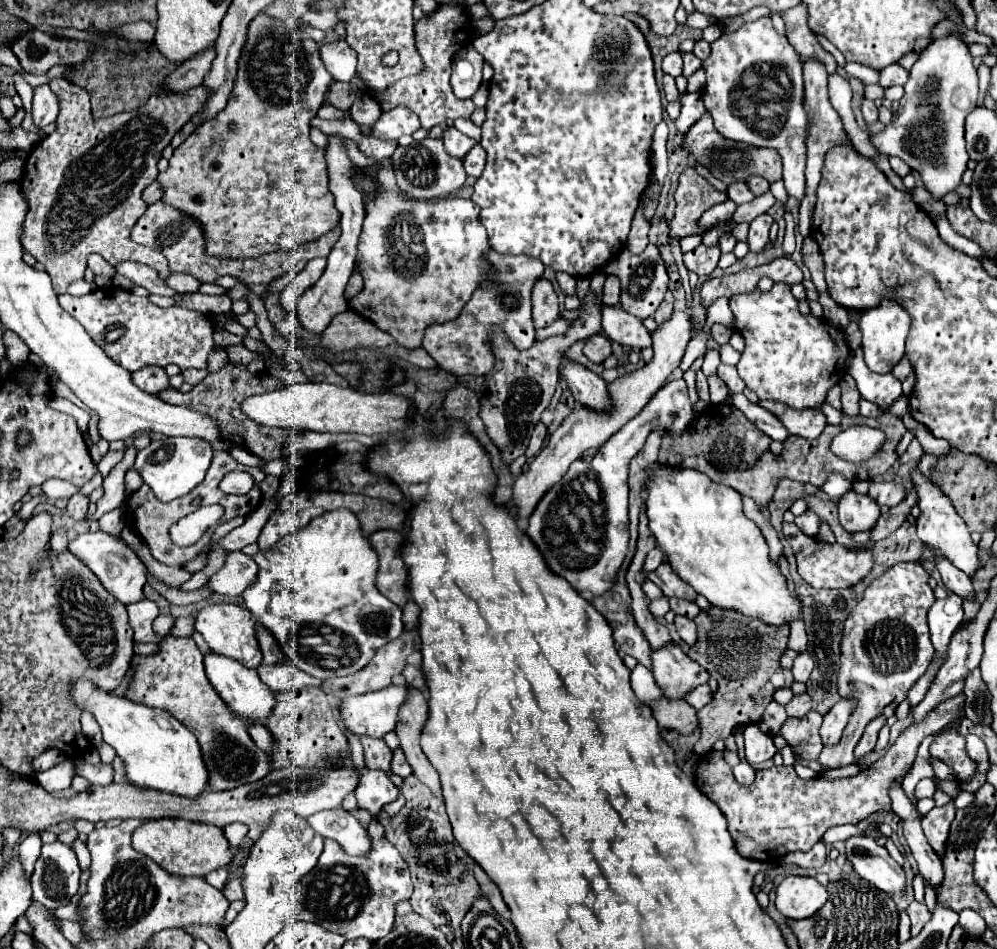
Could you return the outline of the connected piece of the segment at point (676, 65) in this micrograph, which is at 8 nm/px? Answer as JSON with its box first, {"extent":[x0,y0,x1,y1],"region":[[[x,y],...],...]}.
{"extent":[662,51,682,77],"region":[[[678,51],[668,53],[668,55],[664,57],[664,61],[662,61],[662,71],[668,73],[668,75],[672,75],[672,77],[682,75],[682,57],[680,57]]]}

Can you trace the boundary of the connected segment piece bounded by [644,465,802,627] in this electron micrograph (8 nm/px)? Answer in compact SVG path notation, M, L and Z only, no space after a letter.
M656 467L652 471L652 479L644 489L644 503L648 509L650 529L666 553L668 563L672 565L674 573L686 581L698 595L704 595L710 605L720 609L732 609L750 617L760 619L766 625L782 627L790 625L792 621L802 619L802 601L800 597L788 591L788 581L780 573L778 565L772 563L768 545L760 533L760 529L744 515L740 495L726 487L710 481L704 473L694 469L678 469L678 467Z

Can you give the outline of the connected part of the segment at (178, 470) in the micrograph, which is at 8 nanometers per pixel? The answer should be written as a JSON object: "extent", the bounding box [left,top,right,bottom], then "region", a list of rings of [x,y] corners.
{"extent":[134,437,212,501],"region":[[[166,437],[152,441],[148,447],[138,451],[134,469],[140,473],[144,483],[148,483],[160,501],[172,501],[190,493],[198,483],[204,481],[206,471],[212,463],[212,447],[202,439],[192,437]]]}

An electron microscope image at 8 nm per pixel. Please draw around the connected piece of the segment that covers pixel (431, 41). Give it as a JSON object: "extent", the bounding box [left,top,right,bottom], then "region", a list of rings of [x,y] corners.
{"extent":[382,5,474,129],"region":[[[442,5],[436,13],[426,15],[426,19],[422,19],[416,25],[416,47],[418,53],[422,55],[424,61],[424,71],[420,75],[414,77],[406,77],[398,83],[394,83],[392,87],[388,87],[388,91],[382,97],[382,109],[390,111],[394,107],[410,107],[422,121],[424,129],[432,129],[434,125],[438,125],[440,121],[454,121],[458,117],[462,119],[470,119],[472,111],[474,111],[474,103],[472,99],[458,99],[452,93],[450,87],[450,67],[452,67],[452,57],[458,49],[462,49],[466,43],[470,43],[474,37],[474,29],[470,25],[470,17],[466,15],[466,11],[462,7],[456,5]]]}

